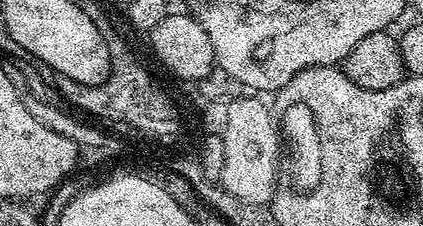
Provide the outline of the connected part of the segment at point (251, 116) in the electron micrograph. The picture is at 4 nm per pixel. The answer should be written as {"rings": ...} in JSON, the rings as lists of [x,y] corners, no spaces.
{"rings":[[[254,98],[250,103],[237,103],[231,108],[227,131],[227,188],[239,193],[244,200],[264,200],[267,205],[277,191],[275,179],[279,176],[279,152],[281,156],[281,128],[271,117],[271,112]]]}

